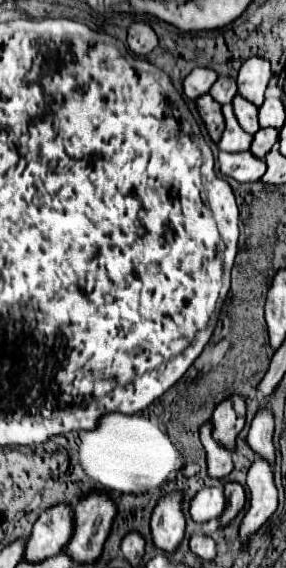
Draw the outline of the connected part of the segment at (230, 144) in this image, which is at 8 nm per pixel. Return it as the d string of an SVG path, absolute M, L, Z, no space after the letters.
M231 104L223 106L223 116L225 116L225 132L221 136L219 150L225 150L225 152L243 152L243 150L249 150L253 136L247 134L239 126L239 122L237 122L237 118L233 114L233 106Z

